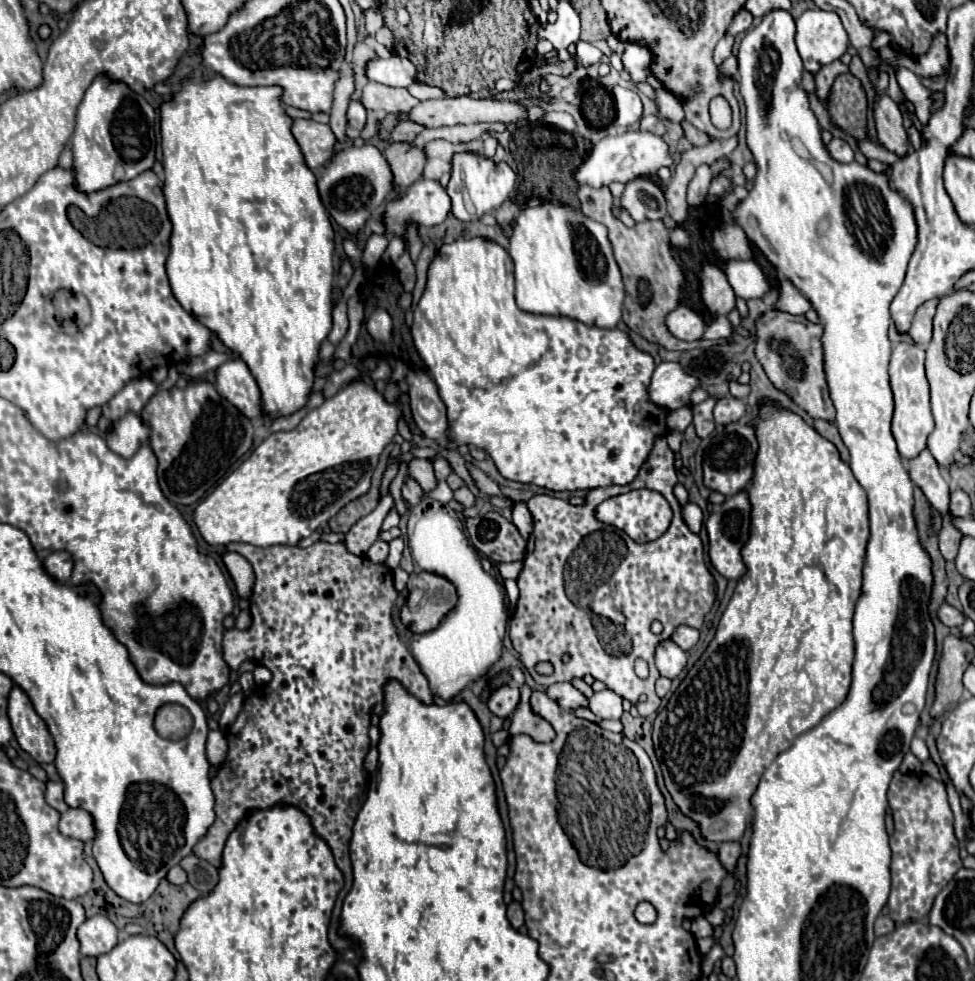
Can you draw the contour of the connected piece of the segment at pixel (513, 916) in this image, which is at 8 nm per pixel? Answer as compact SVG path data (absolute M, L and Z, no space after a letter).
M511 902L511 904L509 904L509 908L507 908L507 918L509 918L509 922L511 922L513 928L523 930L525 918L523 918L523 908L521 908L519 902Z

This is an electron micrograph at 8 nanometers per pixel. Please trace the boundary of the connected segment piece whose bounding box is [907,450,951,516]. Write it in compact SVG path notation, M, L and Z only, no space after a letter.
M929 450L919 452L919 456L907 460L907 472L913 480L915 486L921 488L929 504L941 514L941 516L951 516L949 510L949 486L947 480L937 466L935 458L931 456Z

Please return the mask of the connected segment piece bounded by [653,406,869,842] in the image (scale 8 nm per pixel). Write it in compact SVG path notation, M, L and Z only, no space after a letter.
M767 406L761 410L761 424L755 428L757 440L759 440L759 452L755 458L755 476L753 476L753 488L749 490L749 500L753 504L751 510L751 536L749 542L743 546L743 562L747 566L745 576L737 582L737 588L719 620L717 634L707 646L705 654L695 662L695 666L687 672L685 680L679 684L675 694L669 698L667 706L657 714L657 720L653 724L653 744L655 744L655 754L661 764L661 772L665 778L665 786L687 818L695 820L701 828L701 836L711 842L741 842L747 822L751 818L751 794L755 792L759 778L767 764L771 760L787 750L791 742L815 728L825 714L835 710L849 694L851 686L851 664L853 664L853 612L855 604L861 596L861 586L863 586L863 560L867 552L867 540L869 540L869 506L867 506L867 494L863 486L855 480L851 468L841 462L837 448L821 438L811 426L807 426L797 414L777 410L773 406Z

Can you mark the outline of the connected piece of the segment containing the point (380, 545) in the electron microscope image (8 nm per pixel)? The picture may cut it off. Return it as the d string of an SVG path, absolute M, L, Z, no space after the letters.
M377 540L377 542L369 548L367 556L369 556L371 562L375 562L375 564L383 564L385 558L387 558L387 552L389 552L389 544L383 542L383 540Z

